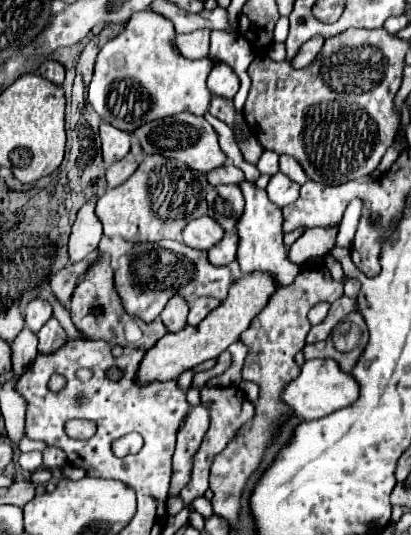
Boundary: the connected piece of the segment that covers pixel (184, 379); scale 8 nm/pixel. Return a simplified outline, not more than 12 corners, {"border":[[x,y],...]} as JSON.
{"border":[[217,360],[186,370],[178,378],[178,387],[187,392],[196,373],[215,366]]}

